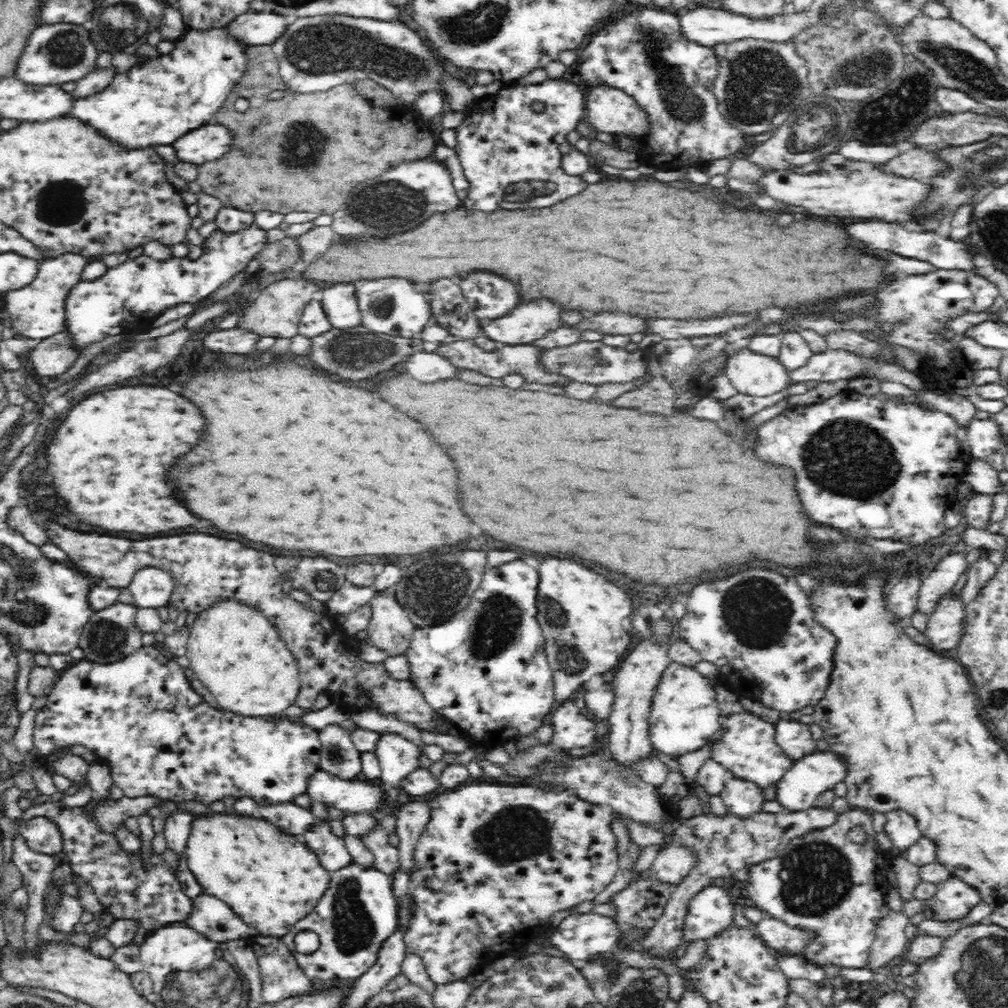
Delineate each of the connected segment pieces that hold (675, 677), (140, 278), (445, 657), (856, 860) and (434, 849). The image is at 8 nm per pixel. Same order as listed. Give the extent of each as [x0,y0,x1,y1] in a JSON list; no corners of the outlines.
[[648,661,720,758],[63,222,268,352],[405,560,555,749],[747,808,890,968],[404,783,618,984]]

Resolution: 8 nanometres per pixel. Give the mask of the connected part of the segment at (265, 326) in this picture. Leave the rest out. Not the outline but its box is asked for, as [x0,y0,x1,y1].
[237,279,320,338]

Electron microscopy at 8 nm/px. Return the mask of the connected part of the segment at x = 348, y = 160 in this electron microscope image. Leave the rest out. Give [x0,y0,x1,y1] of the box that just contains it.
[194,83,439,215]

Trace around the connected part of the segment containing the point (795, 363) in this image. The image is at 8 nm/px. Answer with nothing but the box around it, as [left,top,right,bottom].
[776,329,813,370]

